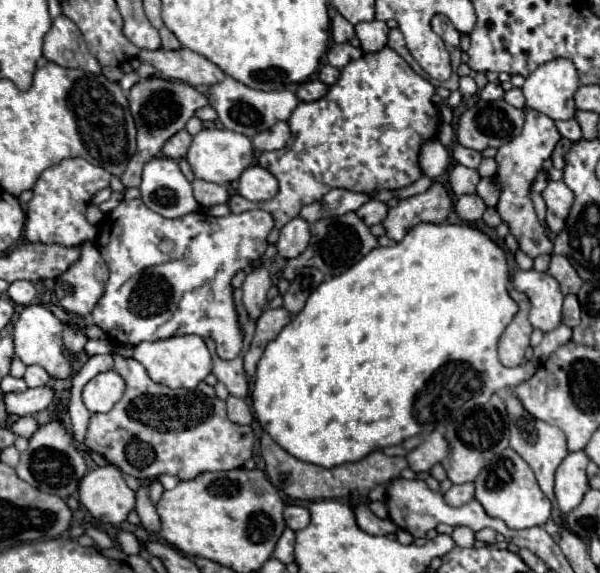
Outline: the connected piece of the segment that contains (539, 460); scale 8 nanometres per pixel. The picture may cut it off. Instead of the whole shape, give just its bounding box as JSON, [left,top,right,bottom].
[506,405,568,525]

